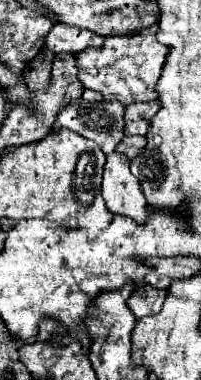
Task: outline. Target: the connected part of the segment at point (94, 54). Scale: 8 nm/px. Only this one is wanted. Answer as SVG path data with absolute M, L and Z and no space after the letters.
M157 24L139 30L139 34L121 34L107 36L103 46L83 50L77 54L79 64L79 80L85 88L95 90L103 96L103 100L123 102L129 106L131 102L151 102L157 98L155 84L159 80L167 46L157 42Z

